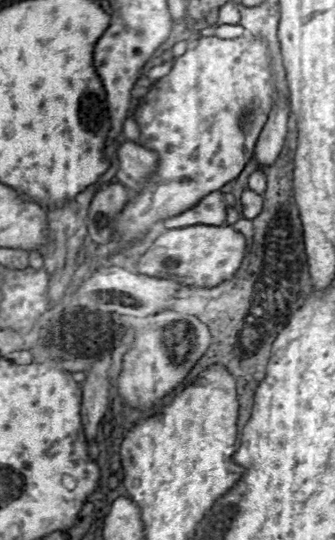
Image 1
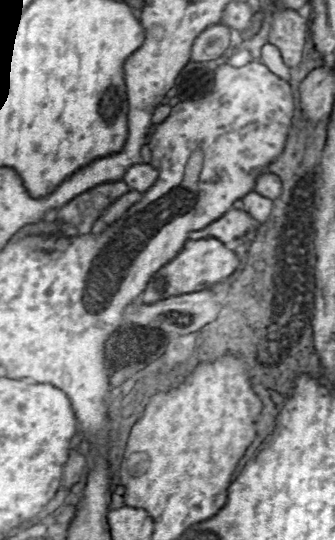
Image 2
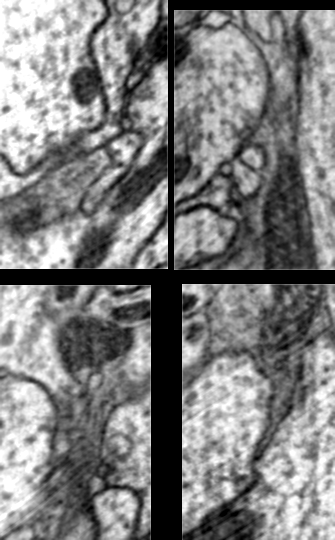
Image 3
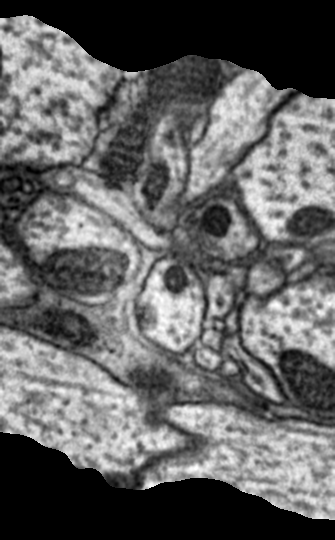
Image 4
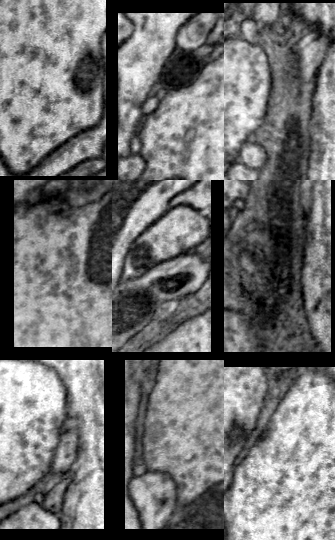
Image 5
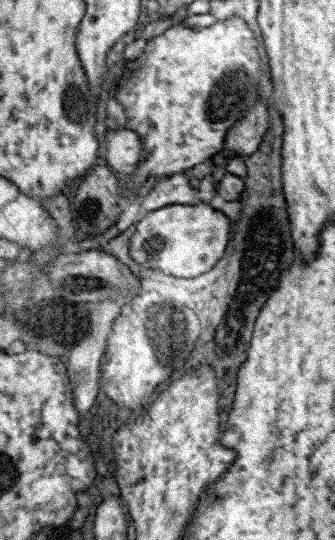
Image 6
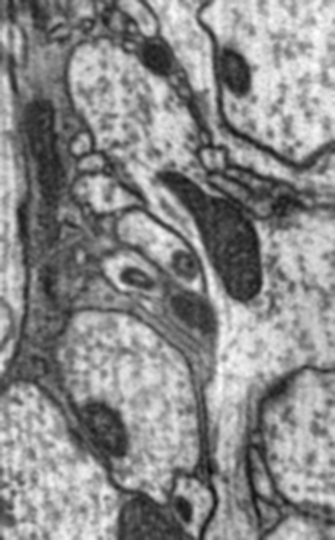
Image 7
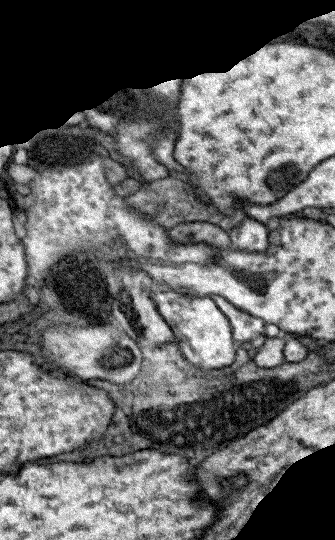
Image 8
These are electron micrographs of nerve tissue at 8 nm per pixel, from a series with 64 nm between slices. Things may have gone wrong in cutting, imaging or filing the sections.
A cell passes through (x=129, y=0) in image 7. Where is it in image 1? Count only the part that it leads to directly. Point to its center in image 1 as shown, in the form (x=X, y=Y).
(x=178, y=9)

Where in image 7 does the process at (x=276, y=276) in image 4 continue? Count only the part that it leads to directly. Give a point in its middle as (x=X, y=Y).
(x=213, y=160)

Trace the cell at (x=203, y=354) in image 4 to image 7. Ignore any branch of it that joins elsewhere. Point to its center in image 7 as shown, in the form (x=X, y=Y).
(x=95, y=162)

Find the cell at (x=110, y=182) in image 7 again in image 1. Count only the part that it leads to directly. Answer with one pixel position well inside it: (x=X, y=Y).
(x=213, y=211)

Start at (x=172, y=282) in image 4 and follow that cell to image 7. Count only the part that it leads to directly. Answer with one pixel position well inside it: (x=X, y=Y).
(x=160, y=246)

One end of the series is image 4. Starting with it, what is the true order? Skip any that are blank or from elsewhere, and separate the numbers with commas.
4, 6, 1, 8, 3, 2, 5, 7

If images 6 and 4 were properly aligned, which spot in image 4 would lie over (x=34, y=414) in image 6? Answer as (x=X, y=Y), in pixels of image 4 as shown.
(x=33, y=119)

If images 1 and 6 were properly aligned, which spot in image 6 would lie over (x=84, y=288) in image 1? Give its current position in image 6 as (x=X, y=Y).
(x=74, y=274)

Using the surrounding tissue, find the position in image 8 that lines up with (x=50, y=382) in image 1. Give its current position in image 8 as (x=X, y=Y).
(x=14, y=263)

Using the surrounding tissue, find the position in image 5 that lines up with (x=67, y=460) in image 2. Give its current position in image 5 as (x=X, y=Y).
(x=63, y=433)

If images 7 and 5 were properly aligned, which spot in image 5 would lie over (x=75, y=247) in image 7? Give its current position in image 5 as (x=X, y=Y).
(x=254, y=243)

